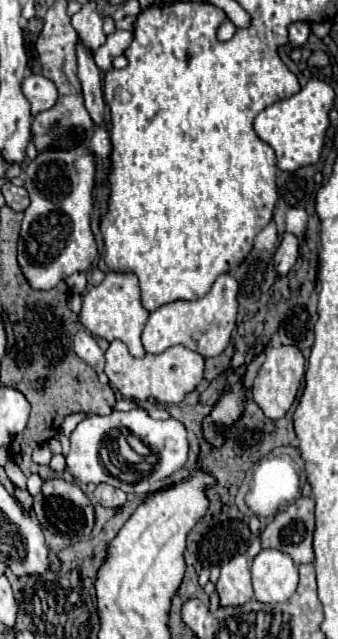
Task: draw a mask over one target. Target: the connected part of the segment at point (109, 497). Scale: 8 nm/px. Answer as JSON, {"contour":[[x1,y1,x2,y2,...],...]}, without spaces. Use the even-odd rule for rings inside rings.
{"contour":[[100,483,96,487,94,497,102,507,112,507,112,509,122,507,126,503,126,493,116,489,116,487,112,487,112,485,106,485,106,483]]}

